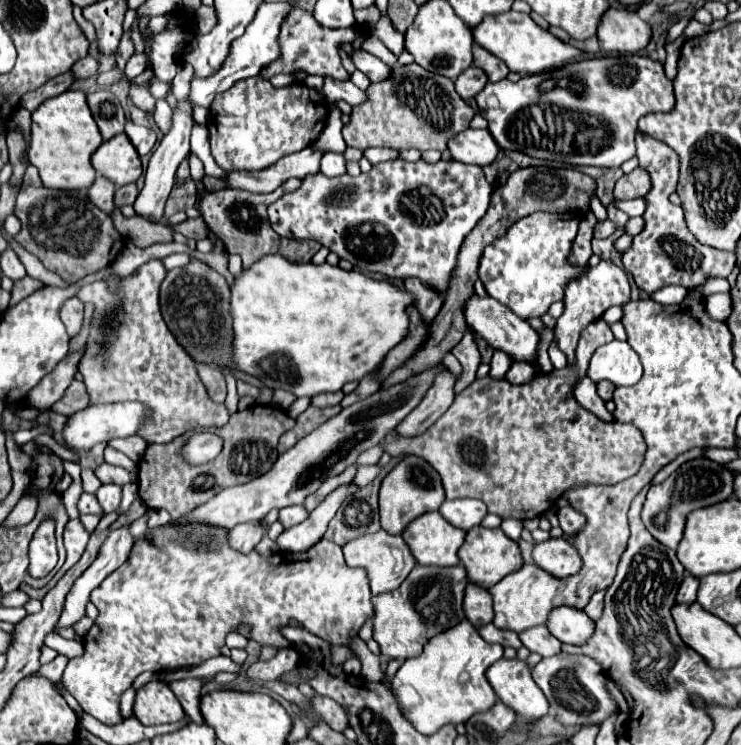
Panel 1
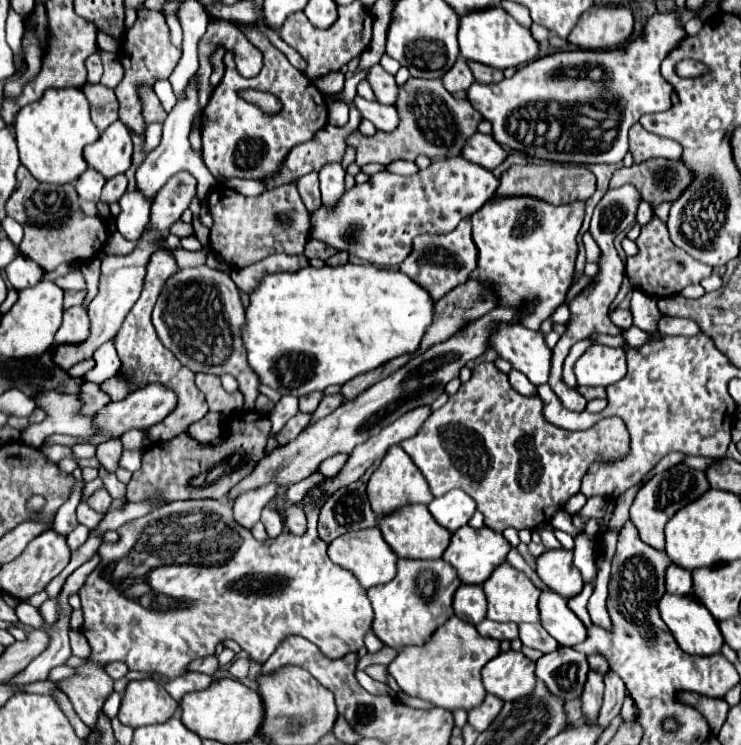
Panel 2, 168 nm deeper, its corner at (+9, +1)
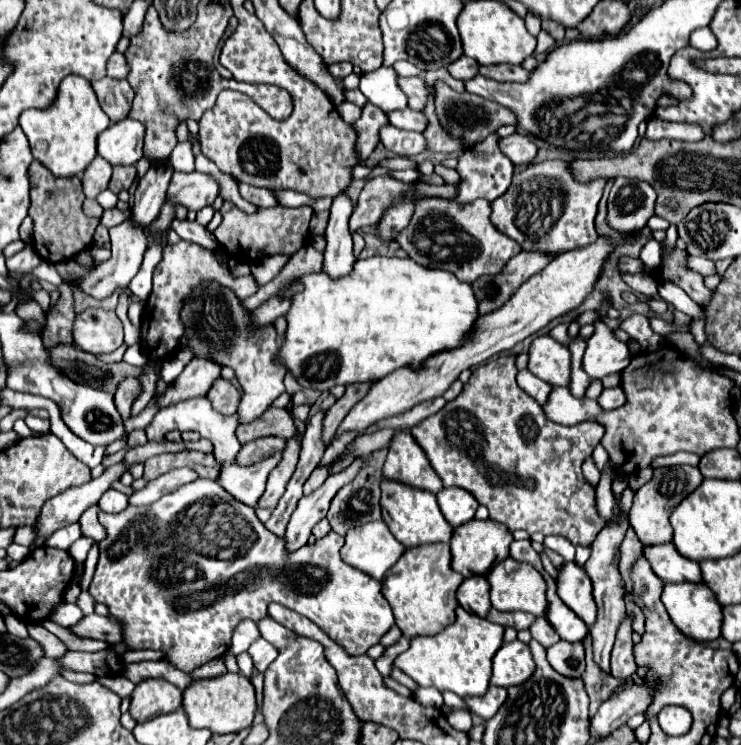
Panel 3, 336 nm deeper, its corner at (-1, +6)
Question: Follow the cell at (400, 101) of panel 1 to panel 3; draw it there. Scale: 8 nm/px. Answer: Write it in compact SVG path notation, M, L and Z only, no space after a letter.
M436 82L436 114L440 118L440 122L452 130L452 136L462 138L464 146L472 146L478 144L480 140L484 140L488 134L496 132L500 126L506 124L516 124L516 114L510 112L510 108L502 108L500 104L492 102L492 100L484 100L482 96L470 94L470 92L454 92L450 86L446 86L444 82Z

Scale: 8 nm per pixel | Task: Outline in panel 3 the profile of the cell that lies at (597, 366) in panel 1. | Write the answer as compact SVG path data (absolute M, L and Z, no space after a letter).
M598 320L594 326L596 350L584 352L584 370L590 378L600 380L608 374L622 372L630 364L630 350L612 334L612 330L602 320Z

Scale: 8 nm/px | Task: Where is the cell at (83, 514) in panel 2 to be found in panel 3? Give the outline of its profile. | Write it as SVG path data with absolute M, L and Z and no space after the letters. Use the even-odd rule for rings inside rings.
M198 478L190 484L186 484L184 488L178 488L176 492L172 494L166 494L162 496L156 504L148 504L144 508L132 508L128 506L124 512L120 514L106 514L106 512L98 512L98 518L100 518L100 524L106 528L106 538L100 542L100 560L98 560L98 566L96 566L96 572L94 572L94 578L92 578L92 584L88 588L88 592L96 598L96 602L100 604L106 604L110 608L110 616L122 620L126 624L124 628L124 640L130 644L130 648L134 650L144 650L144 648L152 648L152 650L164 650L168 656L166 660L170 660L172 664L176 664L182 672L190 674L194 668L202 666L204 662L212 660L212 658L218 658L220 654L224 654L228 648L230 648L230 638L232 638L232 632L236 628L236 624L244 618L252 618L254 622L258 622L260 618L266 616L266 606L270 602L280 602L284 604L286 608L310 618L314 624L318 624L334 642L338 642L348 654L352 656L358 656L358 654L366 654L366 650L374 644L380 642L380 638L394 626L394 616L392 616L392 608L388 604L388 600L382 596L382 586L378 580L374 580L372 576L360 572L358 568L352 568L348 566L342 558L340 558L340 548L344 546L344 538L338 536L336 532L330 532L328 536L316 540L314 544L306 544L304 548L300 548L298 552L286 552L284 548L284 538L278 538L274 536L272 532L268 532L264 528L264 524L256 518L254 514L254 508L246 506L246 504L240 504L238 500L232 500L232 496L220 486L216 484L216 480L204 480L204 478ZM244 572L252 572L254 574L244 582L236 582L236 578ZM292 572L298 574L300 578L300 584L296 586L294 584L294 578L292 578Z

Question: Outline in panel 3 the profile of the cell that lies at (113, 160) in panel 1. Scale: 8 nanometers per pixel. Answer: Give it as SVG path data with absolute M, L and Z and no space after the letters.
M124 118L98 136L98 154L112 166L136 164L144 154L144 124Z

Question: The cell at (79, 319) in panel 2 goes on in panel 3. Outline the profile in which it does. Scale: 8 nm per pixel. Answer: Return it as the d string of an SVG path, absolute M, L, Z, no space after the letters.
M88 308L74 320L74 342L80 350L94 356L114 352L122 346L122 322L116 312Z

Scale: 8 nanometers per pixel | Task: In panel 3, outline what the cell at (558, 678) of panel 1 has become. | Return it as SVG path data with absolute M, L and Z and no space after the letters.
M556 642L548 650L548 662L550 666L560 672L562 676L568 678L580 678L584 672L584 646L580 642L570 644L570 642Z

